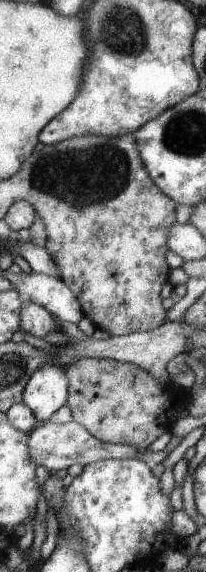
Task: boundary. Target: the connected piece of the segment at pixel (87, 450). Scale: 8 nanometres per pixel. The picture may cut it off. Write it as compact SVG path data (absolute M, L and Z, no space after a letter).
M47 420L37 423L27 433L27 452L29 452L31 462L35 462L36 466L43 466L51 473L66 470L71 464L79 464L83 467L101 459L135 459L137 450L138 448L133 448L133 446L101 442L73 420L62 424L52 423Z

